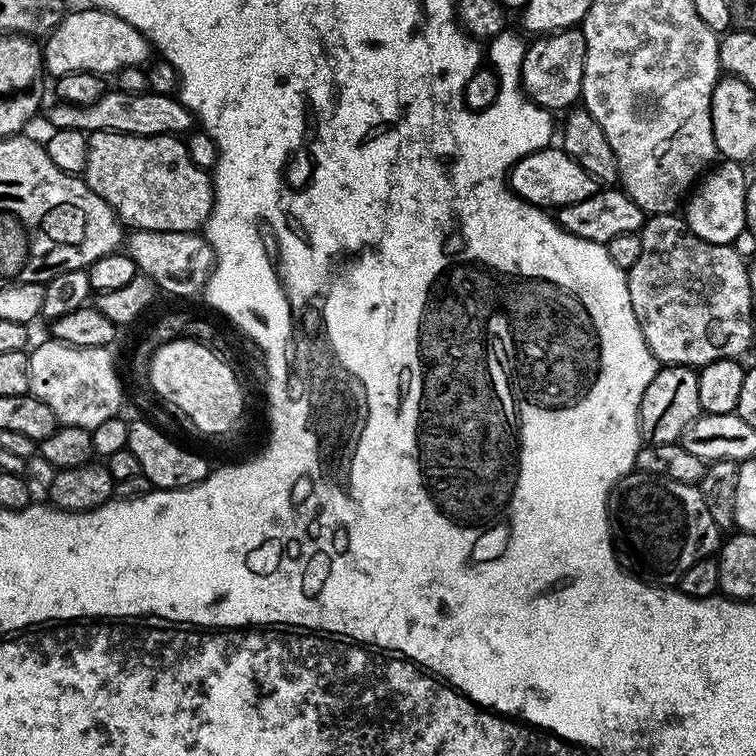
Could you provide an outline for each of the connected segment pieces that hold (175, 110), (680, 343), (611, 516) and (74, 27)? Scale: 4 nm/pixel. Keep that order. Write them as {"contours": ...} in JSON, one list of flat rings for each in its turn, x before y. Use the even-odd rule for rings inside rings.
{"contours":[[[151,90,142,92,105,91,102,98,93,104,53,103,48,112,48,120,53,129,77,128,85,134,94,132,121,132,135,136,183,137,193,131,194,117,188,107,175,95,167,96]],[[669,214,666,216,649,215,645,219,644,227,638,235,642,242,642,254,638,254,638,262,634,262,632,268,627,269,628,289,630,290,630,306,634,306,634,318,638,318,638,326,642,330,642,338,646,338,646,346,654,354,654,358,661,365,677,364,678,366,690,366,701,369,710,362,719,360,734,360,743,357,743,352,752,344,752,304,754,298,750,294,750,278,748,277,748,264,740,257,740,252,732,244,715,244,698,238,688,228,687,219,679,215]],[[635,470,629,472,612,487,612,493,608,496,607,513,614,547,623,563,633,573,660,586,675,585,678,577,690,570,696,560,711,557,722,543,721,528,710,518,710,509,707,508,699,487,696,484,678,482,669,476,655,476]],[[89,6,77,12,65,11,62,22,48,33,42,44,42,68,55,78,75,72,93,72,108,78,123,68,139,68,149,63,150,45,137,28,105,8]]]}

